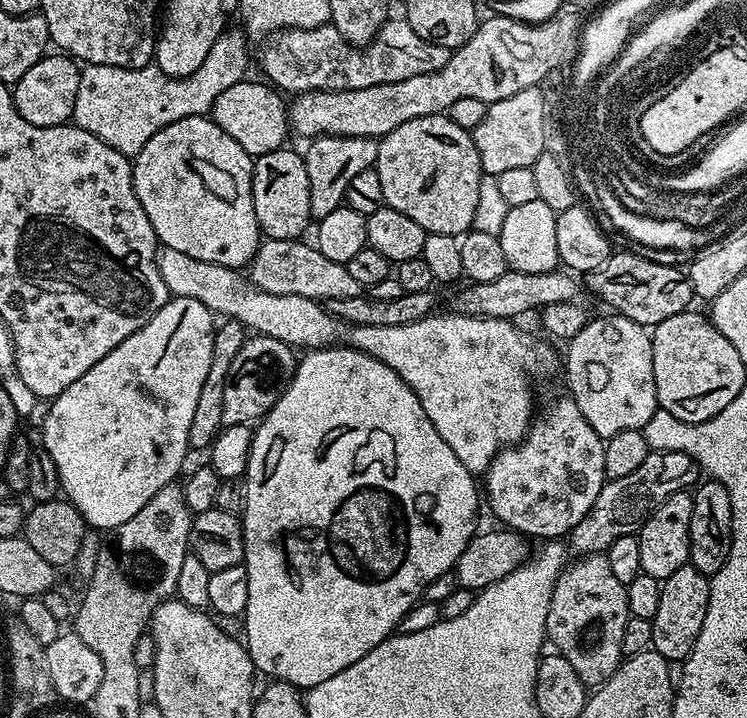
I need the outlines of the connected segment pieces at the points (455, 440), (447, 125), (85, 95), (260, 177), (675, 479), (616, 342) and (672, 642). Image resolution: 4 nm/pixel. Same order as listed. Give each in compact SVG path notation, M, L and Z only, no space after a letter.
M166 247L159 249L156 261L162 274L162 282L166 282L172 296L194 298L202 302L217 317L237 320L245 329L253 333L278 338L278 342L286 342L296 350L314 348L331 348L347 346L357 348L359 352L378 358L422 402L422 410L426 410L426 418L434 422L434 430L442 434L442 442L454 450L458 462L466 466L473 474L487 473L490 462L495 456L509 446L515 446L524 439L534 419L532 412L532 379L535 376L548 376L557 371L556 354L551 343L535 340L528 332L519 328L519 323L485 316L439 316L433 314L425 320L410 322L406 326L362 326L347 324L328 311L321 301L302 298L298 294L266 294L261 288L252 287L251 283L237 269L218 266L214 262L202 262L198 258L190 258L190 254L182 254L179 250Z
M446 114L402 122L398 130L379 137L374 167L382 181L385 205L414 218L425 232L459 238L472 228L482 175L478 150L471 131L454 126Z
M225 27L224 33L210 46L206 62L194 70L194 74L174 78L162 74L155 66L147 68L123 68L122 66L87 65L81 71L78 82L78 98L74 98L71 123L82 130L90 130L108 146L114 146L122 155L134 158L170 122L182 118L211 113L214 98L222 90L230 90L237 82L245 79L248 72L249 39L239 27Z
M291 146L255 157L252 165L252 201L261 233L270 240L301 239L312 220L310 178L306 178L303 155Z
M678 450L649 451L638 470L625 474L623 478L605 479L602 490L598 498L594 498L594 506L590 506L586 518L582 518L582 522L578 522L578 526L574 526L574 530L568 533L567 547L571 551L573 548L577 557L589 556L595 552L607 553L610 542L637 535L650 514L654 514L654 510L658 510L658 506L662 506L666 498L676 492L691 489L697 483L696 476L698 477L698 465L690 458L690 454L682 454Z
M607 314L608 316L600 316L589 319L586 326L582 326L582 330L578 330L578 334L574 334L572 340L567 341L568 361L563 361L562 372L568 375L567 395L572 397L572 401L578 406L578 410L582 410L582 418L586 418L586 422L590 422L590 426L594 426L594 430L598 435L605 438L614 434L622 434L622 430L642 430L646 426L646 422L650 422L650 418L654 418L656 409L656 391L654 390L654 354L652 353L652 333L645 325L634 322L630 318L619 314Z
M692 563L683 564L670 578L662 581L662 599L652 622L651 647L669 662L682 662L694 650L698 634L702 634L702 622L706 622L706 606L710 602L709 577L701 574Z

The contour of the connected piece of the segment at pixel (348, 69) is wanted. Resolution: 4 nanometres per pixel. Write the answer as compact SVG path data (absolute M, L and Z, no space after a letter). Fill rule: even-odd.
M404 18L388 19L380 27L380 33L363 46L346 42L331 22L313 28L283 29L271 37L270 43L272 45L264 56L264 72L269 76L267 79L284 94L362 90L366 86L386 82L403 82L406 78L414 78L414 74L442 70L450 55L446 46L438 46L414 34Z

